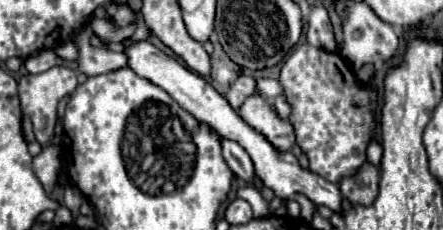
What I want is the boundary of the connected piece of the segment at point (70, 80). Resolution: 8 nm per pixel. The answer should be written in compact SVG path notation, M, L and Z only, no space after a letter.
M53 66L47 72L41 72L41 74L21 76L21 80L19 80L21 108L23 108L23 114L31 118L35 138L41 146L45 146L53 136L55 124L57 124L57 104L59 104L59 100L65 94L71 94L75 88L77 88L77 74L75 74L75 70L71 70L67 66Z

